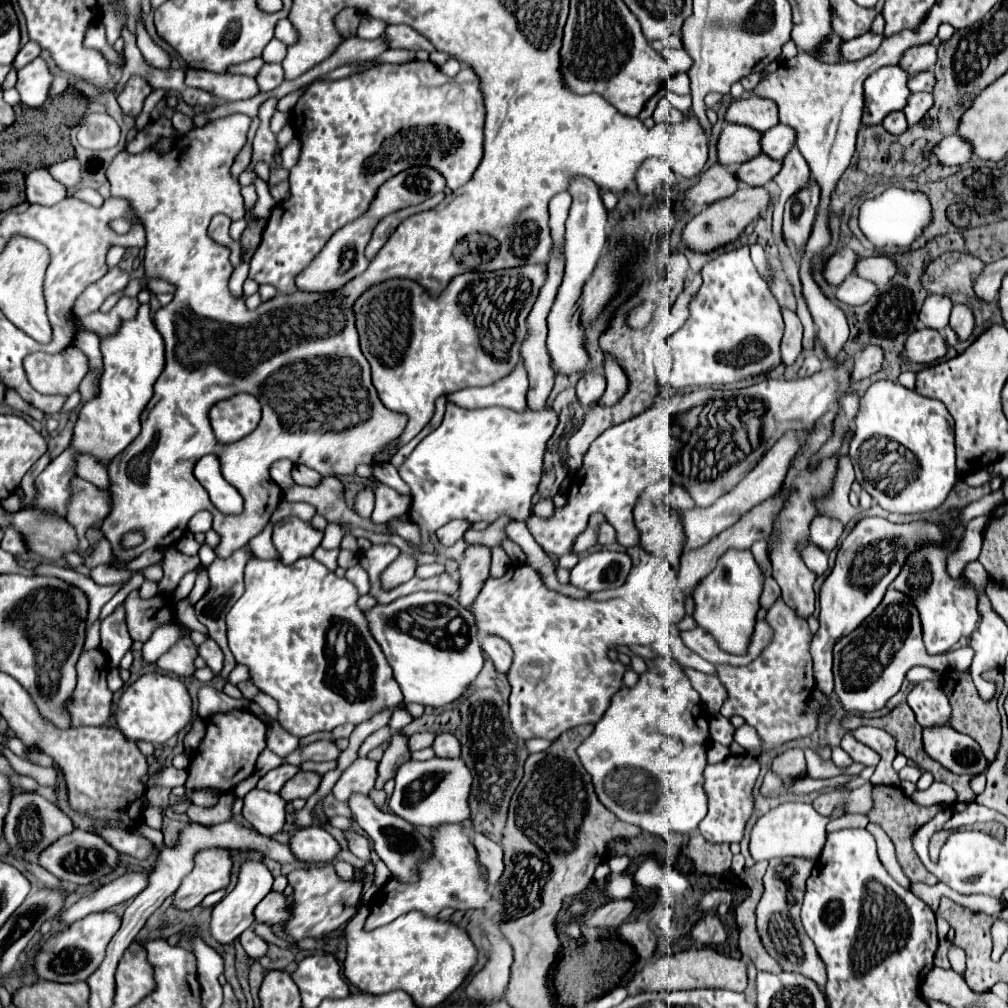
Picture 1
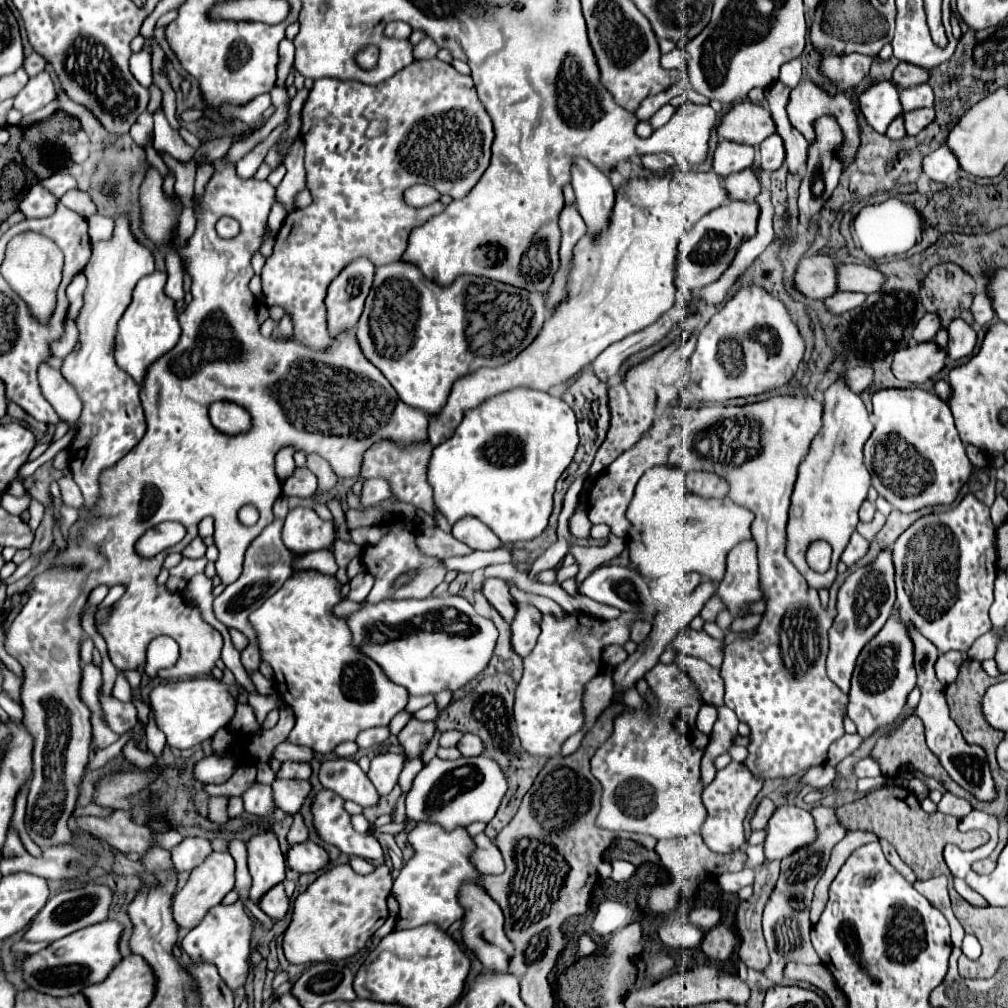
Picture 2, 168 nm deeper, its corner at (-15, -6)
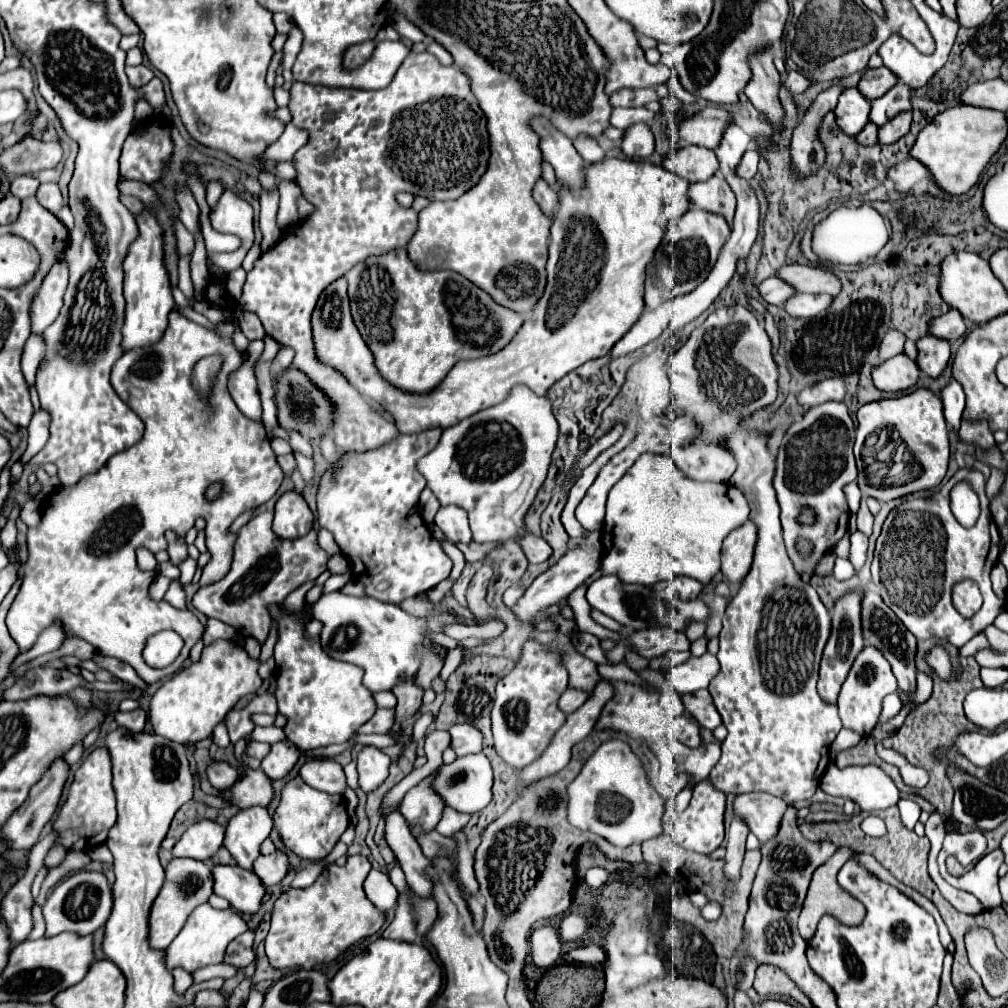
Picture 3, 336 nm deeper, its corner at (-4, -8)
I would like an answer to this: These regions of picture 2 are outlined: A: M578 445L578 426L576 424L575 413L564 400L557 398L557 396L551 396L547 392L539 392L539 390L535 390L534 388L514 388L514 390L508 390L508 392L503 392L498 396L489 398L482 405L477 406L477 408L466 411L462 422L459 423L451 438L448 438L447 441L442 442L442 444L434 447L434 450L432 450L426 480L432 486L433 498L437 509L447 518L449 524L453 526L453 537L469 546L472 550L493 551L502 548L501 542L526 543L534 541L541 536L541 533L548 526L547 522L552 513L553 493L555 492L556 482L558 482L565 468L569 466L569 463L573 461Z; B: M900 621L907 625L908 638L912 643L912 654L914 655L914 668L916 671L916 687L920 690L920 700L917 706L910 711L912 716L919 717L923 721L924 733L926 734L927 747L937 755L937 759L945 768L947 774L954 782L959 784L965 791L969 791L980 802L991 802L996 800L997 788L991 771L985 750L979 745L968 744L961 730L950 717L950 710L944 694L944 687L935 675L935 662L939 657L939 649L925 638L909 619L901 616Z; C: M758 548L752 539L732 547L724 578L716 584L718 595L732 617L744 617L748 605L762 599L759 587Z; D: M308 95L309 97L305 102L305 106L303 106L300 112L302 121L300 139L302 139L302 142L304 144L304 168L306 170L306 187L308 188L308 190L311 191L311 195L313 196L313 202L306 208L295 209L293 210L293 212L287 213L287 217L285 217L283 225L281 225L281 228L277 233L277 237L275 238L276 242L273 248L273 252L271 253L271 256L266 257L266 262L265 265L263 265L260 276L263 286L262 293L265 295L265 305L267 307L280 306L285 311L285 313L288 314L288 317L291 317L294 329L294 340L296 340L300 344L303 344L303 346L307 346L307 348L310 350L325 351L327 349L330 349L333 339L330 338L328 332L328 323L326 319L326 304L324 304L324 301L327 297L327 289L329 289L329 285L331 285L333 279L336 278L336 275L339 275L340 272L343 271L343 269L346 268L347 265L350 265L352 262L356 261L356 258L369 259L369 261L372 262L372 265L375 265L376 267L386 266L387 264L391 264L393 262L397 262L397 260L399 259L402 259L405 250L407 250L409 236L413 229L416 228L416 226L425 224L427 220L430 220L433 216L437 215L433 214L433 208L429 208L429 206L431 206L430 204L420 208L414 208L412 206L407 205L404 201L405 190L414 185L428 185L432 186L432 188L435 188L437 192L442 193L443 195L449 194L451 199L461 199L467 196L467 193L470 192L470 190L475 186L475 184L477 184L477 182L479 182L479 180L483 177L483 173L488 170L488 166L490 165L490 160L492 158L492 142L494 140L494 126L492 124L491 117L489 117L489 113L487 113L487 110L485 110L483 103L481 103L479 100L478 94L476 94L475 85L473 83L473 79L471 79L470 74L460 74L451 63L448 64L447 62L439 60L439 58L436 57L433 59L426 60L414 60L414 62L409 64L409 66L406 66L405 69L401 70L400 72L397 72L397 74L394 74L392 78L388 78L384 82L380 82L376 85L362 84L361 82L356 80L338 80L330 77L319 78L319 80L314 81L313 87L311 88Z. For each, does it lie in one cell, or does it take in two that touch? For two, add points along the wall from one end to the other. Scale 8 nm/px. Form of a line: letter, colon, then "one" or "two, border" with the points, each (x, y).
A: two, border (453, 525), (460, 517), (469, 514), (486, 525), (501, 541)
B: one
C: one
D: one

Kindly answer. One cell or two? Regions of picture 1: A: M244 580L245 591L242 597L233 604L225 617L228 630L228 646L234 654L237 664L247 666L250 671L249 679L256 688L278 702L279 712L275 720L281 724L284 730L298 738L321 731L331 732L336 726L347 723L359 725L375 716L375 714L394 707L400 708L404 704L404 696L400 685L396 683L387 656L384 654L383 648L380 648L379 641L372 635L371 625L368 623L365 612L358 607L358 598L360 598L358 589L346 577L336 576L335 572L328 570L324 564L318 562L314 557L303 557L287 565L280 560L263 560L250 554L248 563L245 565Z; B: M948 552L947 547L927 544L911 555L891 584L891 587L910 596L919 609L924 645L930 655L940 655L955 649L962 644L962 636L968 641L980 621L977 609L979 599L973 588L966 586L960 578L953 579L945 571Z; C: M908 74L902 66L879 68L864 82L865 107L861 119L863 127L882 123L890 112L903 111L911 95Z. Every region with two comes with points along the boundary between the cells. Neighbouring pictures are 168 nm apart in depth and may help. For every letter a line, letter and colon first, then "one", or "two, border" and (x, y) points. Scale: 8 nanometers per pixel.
A: one
B: one
C: one

